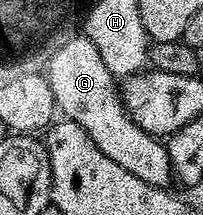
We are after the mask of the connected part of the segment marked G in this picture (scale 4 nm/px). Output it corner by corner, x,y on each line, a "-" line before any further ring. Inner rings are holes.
71,36
67,42
52,49
50,54
51,59
48,62
46,59
45,62
45,76
49,80
49,88
53,88
58,113
66,121
80,126
89,136
89,140
93,140
93,144
97,144
97,148
101,148
101,152
109,156
109,160
113,160
113,164
121,164
125,172
133,172
133,176
137,176
137,180
145,180
145,184
166,187
167,181
171,182
173,178
167,147
156,135
145,132
127,115
116,87
115,90
112,87
115,83
113,75
98,54
94,42
86,36

